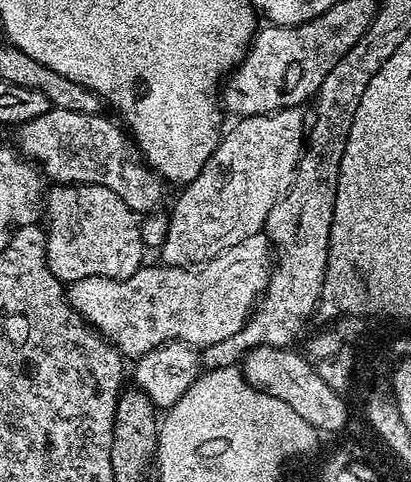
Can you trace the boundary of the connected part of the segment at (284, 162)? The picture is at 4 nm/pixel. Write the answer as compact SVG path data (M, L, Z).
M289 106L286 110L274 110L268 114L258 114L257 116L249 116L248 118L238 119L234 124L235 127L228 129L222 135L221 141L217 149L213 152L213 156L209 156L209 160L205 164L205 168L201 168L201 172L192 182L186 183L182 187L183 190L179 194L179 199L175 202L171 214L167 218L167 235L161 247L163 253L162 261L168 266L198 266L201 262L208 262L217 257L221 252L225 252L229 248L233 248L237 244L241 244L241 240L245 240L249 236L260 233L263 230L265 220L269 216L269 208L273 208L277 200L281 200L281 196L286 194L291 186L291 177L295 174L297 164L303 155L303 147L305 145L305 118L303 122L304 111L297 106Z

